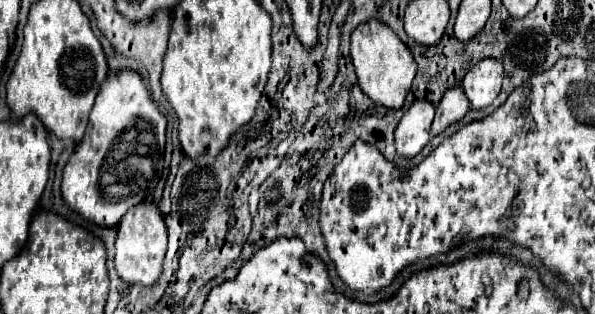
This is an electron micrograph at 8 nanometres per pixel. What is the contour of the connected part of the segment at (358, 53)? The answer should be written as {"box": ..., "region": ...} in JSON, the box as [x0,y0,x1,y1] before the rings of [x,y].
{"box":[350,20,416,110],"region":[[[370,20],[366,24],[360,24],[352,32],[352,42],[350,42],[350,58],[358,76],[358,86],[360,90],[374,102],[382,104],[384,108],[400,110],[404,104],[404,98],[410,90],[410,84],[416,76],[416,62],[406,48],[406,44],[390,32],[382,22]]]}

